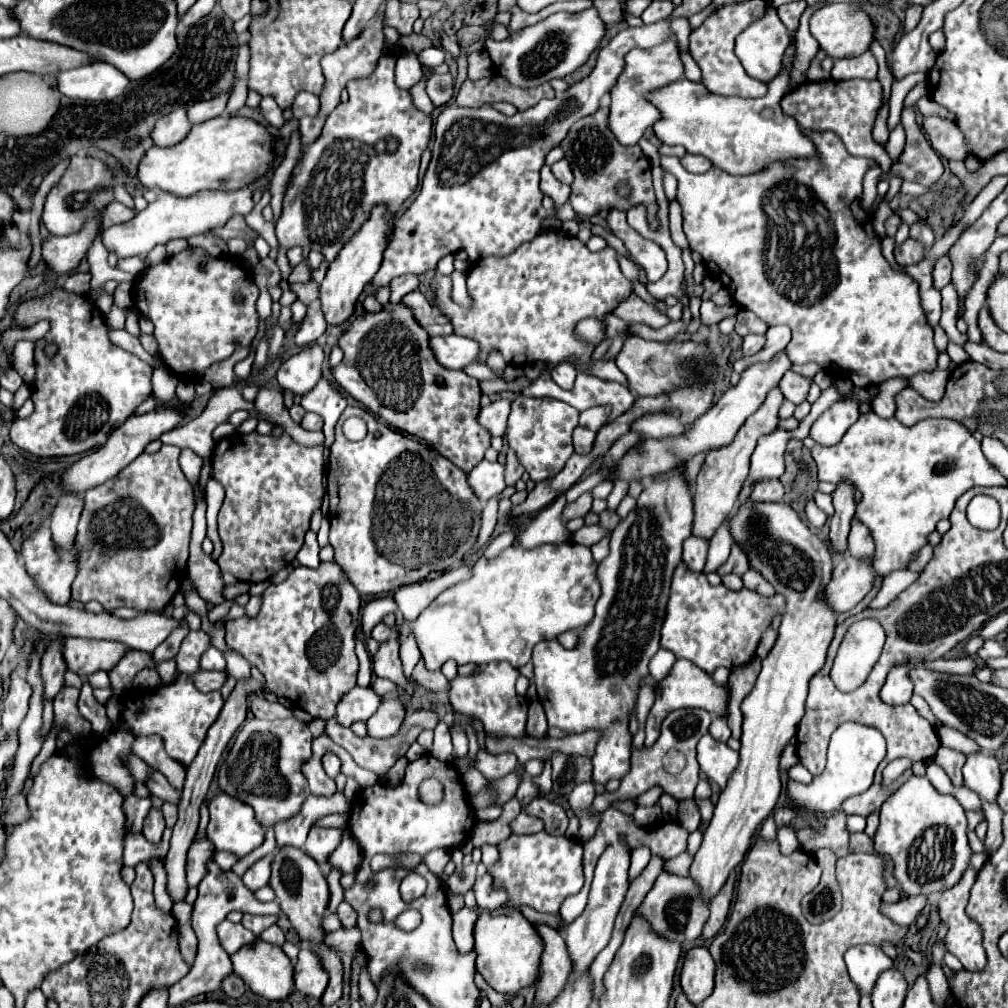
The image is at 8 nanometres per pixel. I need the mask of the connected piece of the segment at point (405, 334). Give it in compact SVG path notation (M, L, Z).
M403 302L385 304L377 314L355 318L339 340L345 358L333 368L337 386L367 406L377 418L403 434L417 436L437 452L471 472L489 448L491 434L479 424L479 382L465 372L443 368L431 348L429 334Z

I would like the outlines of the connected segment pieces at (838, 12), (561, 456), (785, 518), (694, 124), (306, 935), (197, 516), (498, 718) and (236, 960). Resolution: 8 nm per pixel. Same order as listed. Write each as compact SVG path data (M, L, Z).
M853 2L823 6L821 10L817 10L811 16L809 24L811 24L811 34L817 38L819 46L835 60L863 54L869 50L871 42L875 40L875 26L873 26L871 18L859 4L853 4Z
M517 396L511 404L511 414L507 418L505 438L509 448L517 454L523 468L529 472L533 482L547 480L555 476L567 462L573 452L571 434L573 428L579 424L579 410L563 404L561 400L551 398L527 398Z
M749 498L749 502L741 504L733 512L729 520L729 532L735 544L739 544L747 554L749 566L765 576L777 594L785 596L787 608L779 626L779 638L763 660L763 668L753 692L741 706L745 718L739 766L721 792L709 828L703 836L703 844L691 864L691 878L695 880L695 886L699 888L699 894L707 906L723 888L733 868L743 862L757 826L773 812L777 804L781 794L779 756L785 744L797 732L799 720L805 712L803 704L809 680L825 664L827 648L833 640L837 624L837 614L819 602L833 570L831 552L803 524L799 514L787 502L755 504Z
M791 42L783 56L783 72L769 84L763 98L725 98L711 94L703 84L687 78L669 84L667 88L651 92L647 98L659 108L661 120L653 130L663 144L683 146L689 154L701 154L709 158L717 168L727 174L755 174L773 164L775 160L789 158L815 158L815 144L799 128L797 120L787 116L779 102L791 86L791 68L795 64L795 42Z
M279 848L273 862L271 862L271 870L273 872L271 872L269 886L275 890L275 896L281 904L281 910L289 916L291 924L299 932L299 938L309 940L313 944L315 952L319 954L319 958L323 960L323 964L329 972L329 986L327 986L325 994L321 996L321 1004L331 1006L343 994L343 966L341 966L339 956L331 954L331 950L323 944L325 932L321 928L321 916L327 912L327 902L329 902L327 880L323 876L319 864L315 864L315 860L311 860L311 856L307 856L299 848Z
M197 496L197 508L193 514L193 534L191 534L191 548L189 548L189 564L187 572L189 578L195 582L197 592L203 600L207 600L213 606L223 604L227 598L223 596L223 578L221 578L221 568L217 562L211 560L201 550L201 542L205 538L205 502Z
M491 662L485 664L477 676L455 676L451 680L449 702L455 712L479 718L485 726L487 736L493 738L523 738L525 722L527 722L527 702L517 696L515 680L519 678L519 670L511 668L505 662Z
M255 940L249 946L243 946L237 954L233 954L231 962L233 962L233 972L239 974L255 994L259 994L267 1000L287 1000L295 992L293 964L287 958L287 954L275 944Z

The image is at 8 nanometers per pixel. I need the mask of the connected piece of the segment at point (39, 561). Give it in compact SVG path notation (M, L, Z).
M47 524L35 528L31 532L31 536L25 540L21 556L25 560L25 568L31 574L31 578L35 580L35 584L41 588L41 592L47 596L47 600L51 600L53 604L67 604L69 596L71 596L71 582L77 574L77 552L65 552L65 550L57 550L51 542L51 530Z

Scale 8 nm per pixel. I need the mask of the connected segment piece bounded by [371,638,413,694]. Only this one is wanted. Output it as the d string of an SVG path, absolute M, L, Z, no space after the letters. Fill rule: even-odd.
M395 638L379 644L379 650L377 650L377 654L373 654L371 660L373 660L373 672L379 678L389 678L401 690L405 690L407 694L413 694L411 684L403 676L403 668L401 668L401 660L399 660L399 642Z

